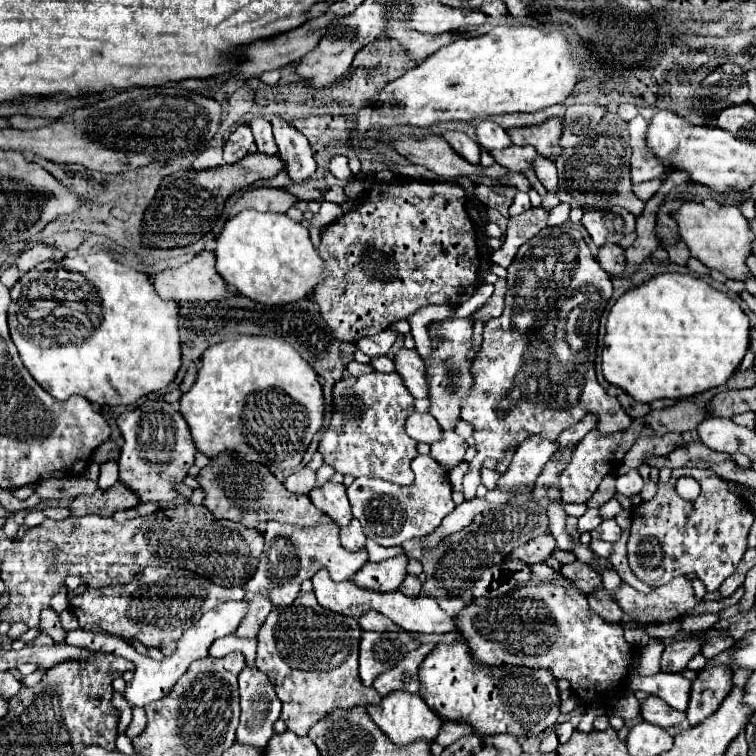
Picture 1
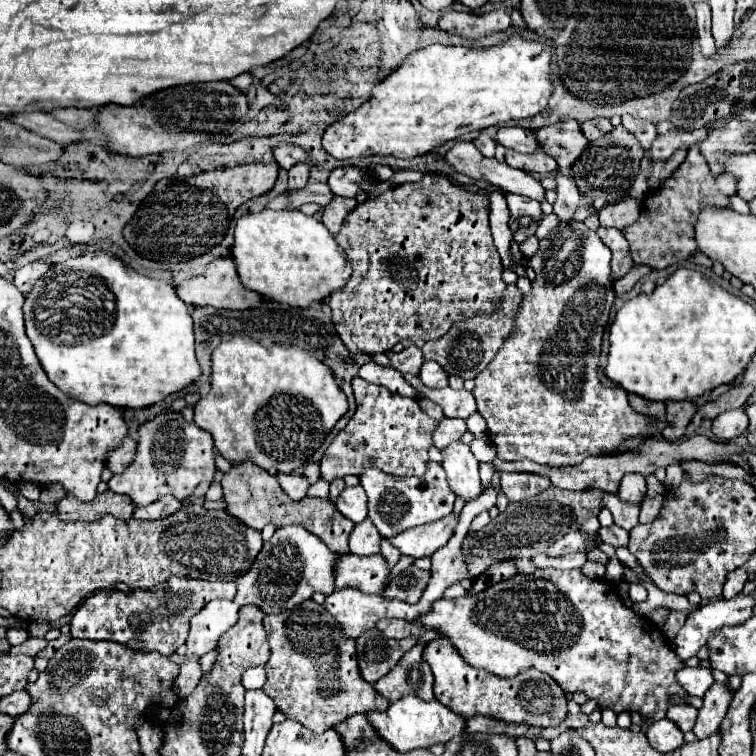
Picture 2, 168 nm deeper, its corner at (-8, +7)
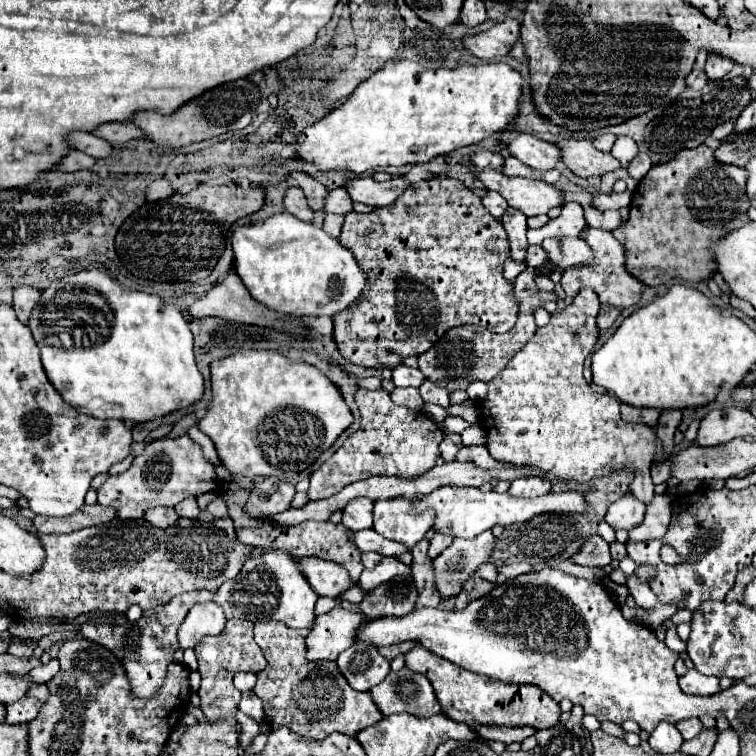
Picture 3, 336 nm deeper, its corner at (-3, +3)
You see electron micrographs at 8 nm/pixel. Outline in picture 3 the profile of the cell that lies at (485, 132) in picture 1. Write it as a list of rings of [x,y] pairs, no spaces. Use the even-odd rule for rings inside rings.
[[[520,134],[508,144],[512,156],[536,170],[550,170],[560,166],[560,152],[554,144],[534,138],[532,134]]]

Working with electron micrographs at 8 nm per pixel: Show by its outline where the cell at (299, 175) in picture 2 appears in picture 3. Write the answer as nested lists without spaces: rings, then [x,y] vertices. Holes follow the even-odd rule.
[[[288,186],[286,196],[284,196],[284,208],[286,208],[286,212],[294,214],[296,218],[300,218],[304,222],[312,222],[314,212],[308,208],[306,198],[298,186]]]

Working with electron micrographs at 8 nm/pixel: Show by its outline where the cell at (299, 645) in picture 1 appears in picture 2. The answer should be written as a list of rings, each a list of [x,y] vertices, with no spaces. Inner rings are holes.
[[[307,600],[295,610],[267,614],[263,628],[271,646],[271,658],[265,664],[267,682],[263,692],[275,700],[277,710],[289,720],[323,734],[353,714],[367,714],[371,710],[383,712],[389,708],[389,702],[369,682],[359,678],[355,640],[347,642],[347,638],[335,630],[331,614],[327,614],[321,604]]]

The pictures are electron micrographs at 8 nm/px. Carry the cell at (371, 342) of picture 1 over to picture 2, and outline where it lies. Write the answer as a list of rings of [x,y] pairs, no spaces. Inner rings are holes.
[[[415,344],[403,348],[401,352],[387,352],[389,360],[391,360],[391,366],[395,366],[395,370],[399,370],[401,374],[413,374],[413,376],[419,376],[419,370],[423,366],[423,354],[421,354],[421,348],[417,348]]]

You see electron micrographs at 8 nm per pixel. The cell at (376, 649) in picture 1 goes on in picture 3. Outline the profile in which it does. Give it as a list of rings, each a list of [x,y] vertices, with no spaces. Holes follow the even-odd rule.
[[[368,642],[352,644],[338,656],[336,662],[348,684],[360,692],[368,692],[390,672],[390,662],[378,652],[374,644]]]

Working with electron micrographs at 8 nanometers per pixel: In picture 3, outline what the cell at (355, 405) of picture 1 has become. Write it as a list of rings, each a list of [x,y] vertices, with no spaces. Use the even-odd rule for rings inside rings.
[[[358,390],[356,404],[360,408],[360,428],[354,430],[344,444],[312,474],[308,490],[310,500],[330,498],[344,486],[370,476],[416,478],[418,474],[432,470],[436,464],[440,454],[438,444],[444,434],[424,412],[396,406],[386,390]]]

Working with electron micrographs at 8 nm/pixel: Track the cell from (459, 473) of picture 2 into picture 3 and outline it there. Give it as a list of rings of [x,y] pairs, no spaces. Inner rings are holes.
[[[440,486],[432,494],[424,498],[422,504],[418,504],[418,510],[424,510],[426,506],[436,510],[436,532],[452,534],[458,538],[474,538],[480,532],[492,528],[494,524],[514,524],[530,520],[536,514],[544,512],[582,512],[584,510],[584,498],[580,492],[564,492],[564,494],[546,494],[540,498],[514,498],[510,494],[496,494],[496,492],[482,492],[474,486]]]

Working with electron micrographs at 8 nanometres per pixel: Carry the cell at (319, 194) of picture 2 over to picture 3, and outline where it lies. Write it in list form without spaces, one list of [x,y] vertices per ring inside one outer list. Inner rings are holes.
[[[344,188],[328,190],[326,202],[324,202],[324,212],[332,212],[332,214],[348,214],[348,212],[352,212],[352,200],[346,194]]]

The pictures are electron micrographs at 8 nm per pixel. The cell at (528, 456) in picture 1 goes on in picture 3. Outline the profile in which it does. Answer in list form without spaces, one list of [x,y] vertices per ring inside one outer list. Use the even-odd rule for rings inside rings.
[[[529,476],[512,481],[508,492],[510,496],[518,496],[518,498],[536,498],[540,494],[548,494],[550,488],[552,483],[549,480]]]

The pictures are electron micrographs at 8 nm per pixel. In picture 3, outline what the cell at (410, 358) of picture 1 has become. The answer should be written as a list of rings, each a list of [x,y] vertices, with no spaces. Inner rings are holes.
[[[424,380],[424,384],[420,386],[420,394],[422,394],[424,402],[432,402],[432,404],[438,404],[442,408],[446,408],[450,404],[448,402],[448,390],[442,390],[442,386],[438,386],[436,382]]]

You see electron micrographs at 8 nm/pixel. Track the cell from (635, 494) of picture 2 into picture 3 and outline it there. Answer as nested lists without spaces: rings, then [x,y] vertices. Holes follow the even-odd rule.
[[[628,492],[628,494],[624,494],[622,498],[618,498],[616,502],[612,502],[608,506],[608,512],[606,512],[604,520],[612,528],[630,530],[644,520],[644,512],[646,512],[646,504],[640,502],[634,494]]]

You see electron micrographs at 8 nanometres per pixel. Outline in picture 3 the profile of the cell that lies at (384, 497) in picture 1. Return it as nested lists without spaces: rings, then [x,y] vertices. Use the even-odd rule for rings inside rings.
[[[388,498],[382,502],[374,502],[374,530],[384,538],[414,546],[434,526],[434,510],[424,510],[424,512],[416,510],[414,502],[420,502],[420,500],[422,498]]]

